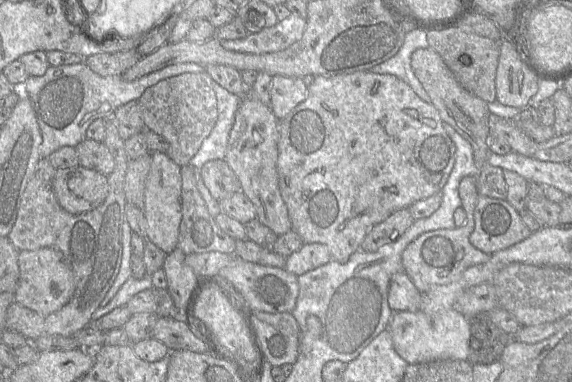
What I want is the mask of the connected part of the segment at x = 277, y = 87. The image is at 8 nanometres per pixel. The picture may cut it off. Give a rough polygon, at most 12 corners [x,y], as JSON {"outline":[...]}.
{"outline":[[272,76],[270,107],[284,119],[308,95],[303,78]]}

